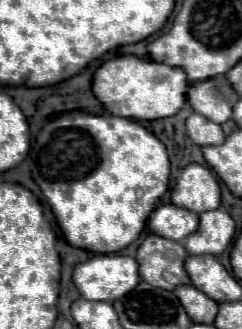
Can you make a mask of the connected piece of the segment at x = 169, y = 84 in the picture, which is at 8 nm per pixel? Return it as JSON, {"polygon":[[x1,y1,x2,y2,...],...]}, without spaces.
{"polygon":[[135,55,109,59,93,75,93,95,105,105,105,109,111,115,135,121,153,121,175,115,185,103,187,87,189,83,183,69,173,69,171,65,161,65]]}

